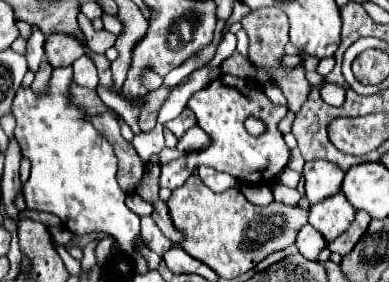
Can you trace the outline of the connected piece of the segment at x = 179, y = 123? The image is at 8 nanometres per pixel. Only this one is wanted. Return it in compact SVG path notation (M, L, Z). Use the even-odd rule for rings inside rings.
M186 107L176 119L172 119L172 121L168 121L164 127L166 129L170 129L178 139L190 129L190 127L194 127L196 125L196 117L194 117L194 113L190 111L190 107Z

